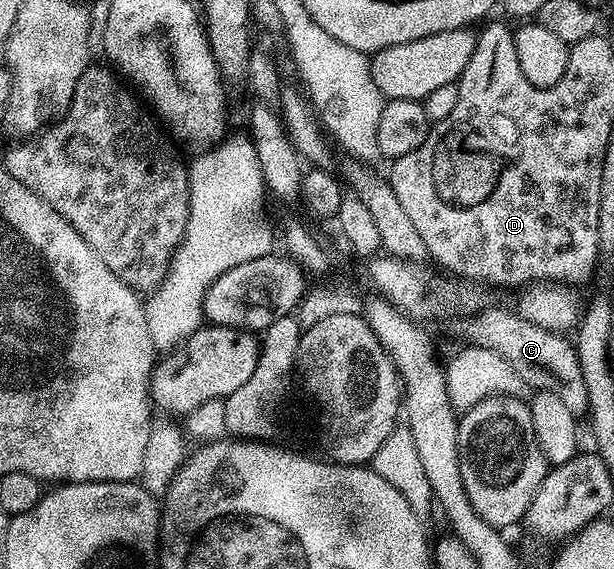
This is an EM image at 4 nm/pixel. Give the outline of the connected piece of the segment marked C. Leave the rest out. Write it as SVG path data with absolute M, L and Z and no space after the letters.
M489 306L478 314L459 319L453 330L459 337L466 338L464 341L468 345L482 346L503 356L526 387L533 386L534 391L546 390L559 396L559 400L563 400L575 415L581 416L588 411L587 384L583 384L577 347L570 339L569 342L565 339L568 337L564 333L539 328L539 324L523 320L523 316L512 309L500 310L497 306Z

